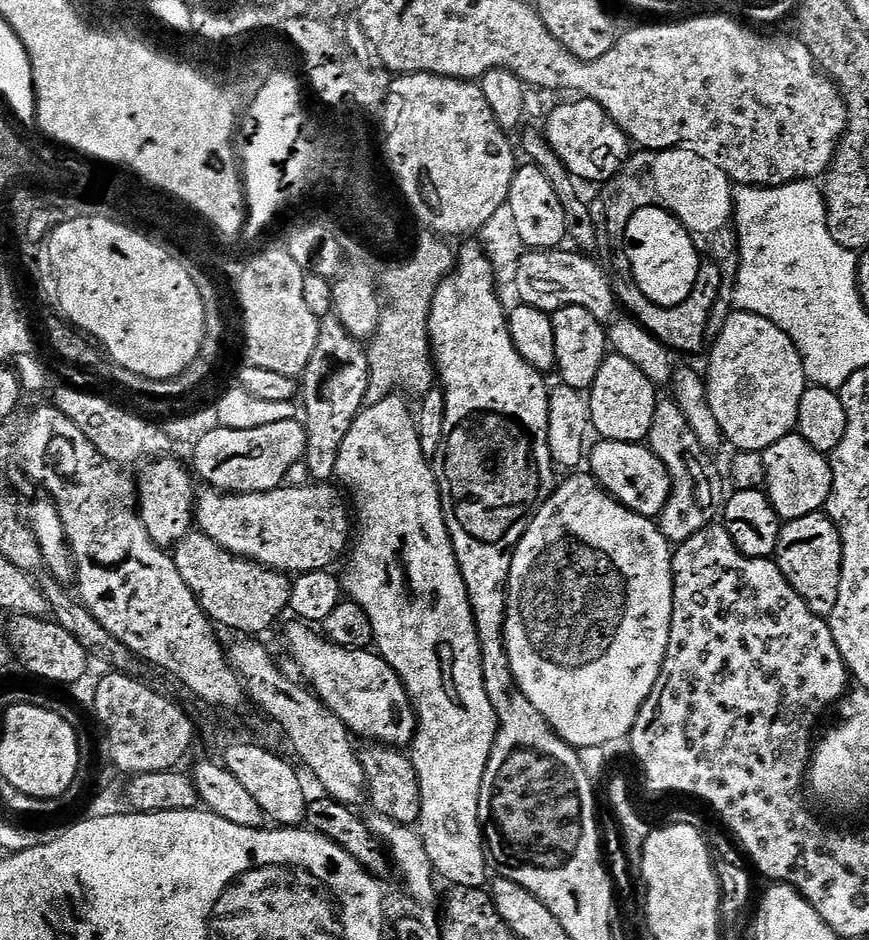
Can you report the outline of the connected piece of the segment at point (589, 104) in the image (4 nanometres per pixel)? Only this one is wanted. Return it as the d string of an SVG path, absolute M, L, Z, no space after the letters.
M576 98L573 104L560 104L548 116L548 125L542 129L553 153L561 159L572 176L577 181L584 182L587 176L599 176L602 182L607 182L624 167L630 155L630 141L614 121L608 117L608 112L598 102L587 98Z

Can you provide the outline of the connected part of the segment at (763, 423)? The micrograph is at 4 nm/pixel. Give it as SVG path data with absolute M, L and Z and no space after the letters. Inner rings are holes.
M733 311L725 328L715 337L712 357L708 360L706 383L709 405L723 439L733 444L733 449L742 452L763 453L764 449L789 435L796 428L798 410L804 389L810 381L804 374L804 359L795 342L774 322L754 312Z

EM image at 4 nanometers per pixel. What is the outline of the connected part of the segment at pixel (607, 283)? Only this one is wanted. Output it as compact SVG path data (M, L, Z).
M537 249L525 251L518 260L516 271L519 284L526 288L521 301L546 313L554 313L570 305L588 309L598 320L609 323L618 311L618 301L614 293L611 275L596 262L593 257L576 250Z

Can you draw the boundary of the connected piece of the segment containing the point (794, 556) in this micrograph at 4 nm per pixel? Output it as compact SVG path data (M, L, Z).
M815 512L806 518L787 521L780 529L774 559L790 586L794 586L794 590L808 603L814 615L825 618L832 615L838 602L844 542L831 516Z

